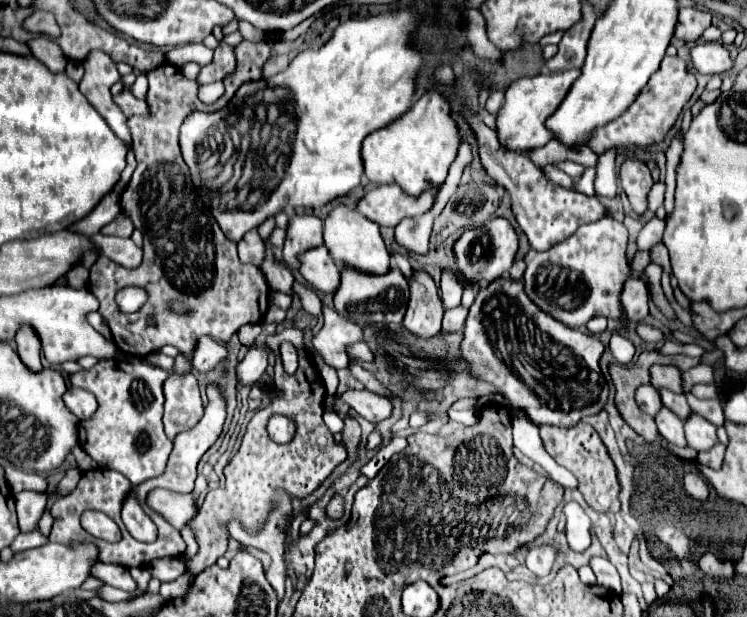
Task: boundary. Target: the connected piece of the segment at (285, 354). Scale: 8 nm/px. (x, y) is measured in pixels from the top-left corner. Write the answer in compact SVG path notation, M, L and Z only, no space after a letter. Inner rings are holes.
M284 342L284 344L282 344L280 356L282 356L284 370L286 370L288 374L296 372L296 368L298 368L298 348L296 348L292 342Z

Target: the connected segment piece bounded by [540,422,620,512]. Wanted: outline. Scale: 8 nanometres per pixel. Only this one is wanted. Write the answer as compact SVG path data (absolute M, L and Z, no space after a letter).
M578 422L572 428L558 428L558 426L540 426L540 438L546 446L546 452L558 460L558 464L566 466L578 478L578 490L584 494L586 502L598 512L618 512L618 492L620 484L616 478L616 468L596 434L596 430L584 422Z

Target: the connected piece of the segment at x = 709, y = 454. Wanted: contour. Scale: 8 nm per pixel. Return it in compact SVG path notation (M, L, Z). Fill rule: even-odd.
M716 444L712 450L706 450L706 452L698 452L698 462L702 466L708 466L708 468L720 468L722 462L724 462L724 448L722 444Z

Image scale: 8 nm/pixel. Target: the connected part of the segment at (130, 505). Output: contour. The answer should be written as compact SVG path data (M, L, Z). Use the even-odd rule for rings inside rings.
M98 360L90 370L80 370L70 374L70 384L76 388L84 388L96 394L98 410L92 418L78 424L78 442L90 454L100 468L110 468L124 474L132 490L128 492L122 508L122 520L128 532L140 542L156 540L156 524L150 516L140 508L136 500L136 486L142 482L156 478L164 472L168 456L172 452L172 440L164 434L162 428L162 404L164 380L170 376L170 370L152 368L140 360L124 362L124 360ZM122 422L122 428L118 424Z

